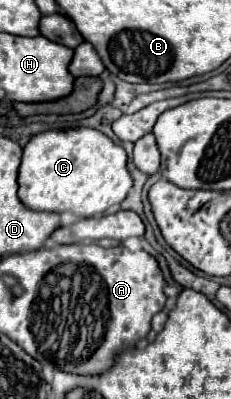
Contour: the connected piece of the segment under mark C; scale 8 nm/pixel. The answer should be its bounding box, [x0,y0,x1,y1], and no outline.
[18,126,132,217]

